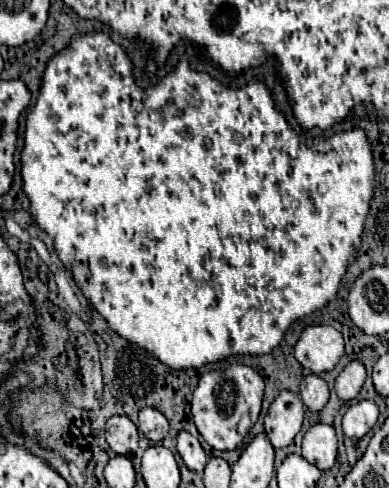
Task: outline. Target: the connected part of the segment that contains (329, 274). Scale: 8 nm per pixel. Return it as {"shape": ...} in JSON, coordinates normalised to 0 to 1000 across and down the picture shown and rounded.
{"shape":[[[239,66],[239,70],[219,70],[219,74],[193,74],[183,94],[172,102],[162,102],[157,111],[136,115],[121,131],[121,143],[111,152],[111,172],[105,172],[105,193],[85,217],[85,225],[75,230],[69,238],[69,266],[64,266],[64,303],[59,303],[59,316],[54,316],[54,332],[59,332],[59,344],[54,344],[54,361],[59,361],[59,393],[75,402],[80,410],[80,434],[90,443],[90,455],[136,488],[136,500],[152,516],[152,533],[167,541],[167,549],[188,549],[188,541],[203,541],[203,537],[224,537],[229,549],[234,549],[234,570],[208,586],[213,602],[234,615],[234,623],[260,639],[260,648],[275,656],[275,664],[311,689],[321,689],[332,701],[347,701],[352,709],[373,713],[378,721],[388,721],[398,734],[409,734],[419,746],[440,750],[440,754],[512,754],[532,742],[558,742],[558,738],[573,738],[584,734],[589,725],[686,725],[697,721],[707,709],[717,709],[717,701],[728,697],[738,672],[769,652],[769,648],[784,648],[784,643],[799,643],[799,639],[815,639],[825,635],[851,611],[861,611],[866,602],[866,590],[871,590],[871,578],[892,553],[897,541],[913,537],[918,529],[918,516],[923,516],[923,504],[928,504],[928,475],[933,475],[933,463],[938,463],[938,443],[943,443],[943,430],[949,430],[949,414],[954,414],[954,402],[959,402],[959,316],[954,316],[954,303],[949,303],[949,291],[938,283],[938,270],[933,266],[902,266],[902,270],[877,270],[877,275],[861,275],[861,291],[851,295],[851,307],[825,316],[825,311],[805,311],[794,307],[789,299],[779,299],[769,291],[769,279],[748,266],[748,258],[738,254],[733,238],[707,221],[702,213],[702,201],[692,193],[692,184],[676,176],[676,168],[661,168],[650,164],[645,172],[635,172],[630,180],[620,184],[594,184],[594,180],[578,180],[568,176],[558,164],[548,164],[537,152],[522,152],[522,148],[496,148],[486,139],[486,127],[481,119],[465,119],[460,135],[450,139],[450,148],[429,152],[429,160],[419,160],[414,168],[404,170],[398,180],[388,184],[357,184],[347,176],[344,156],[337,156],[337,127],[332,119],[321,115],[316,98],[301,94],[296,86],[285,86],[285,78],[265,66]]]}

